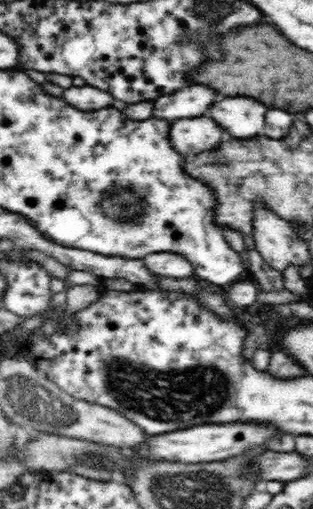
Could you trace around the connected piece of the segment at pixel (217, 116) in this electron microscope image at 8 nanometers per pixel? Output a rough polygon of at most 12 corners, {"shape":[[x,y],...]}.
{"shape":[[230,96],[210,115],[230,138],[262,134],[267,111],[257,99]]}

